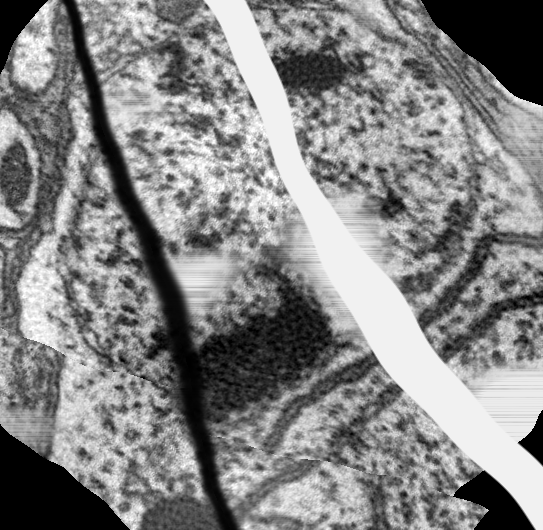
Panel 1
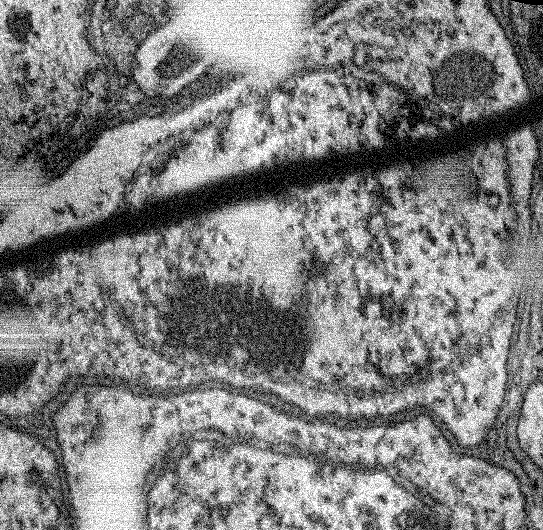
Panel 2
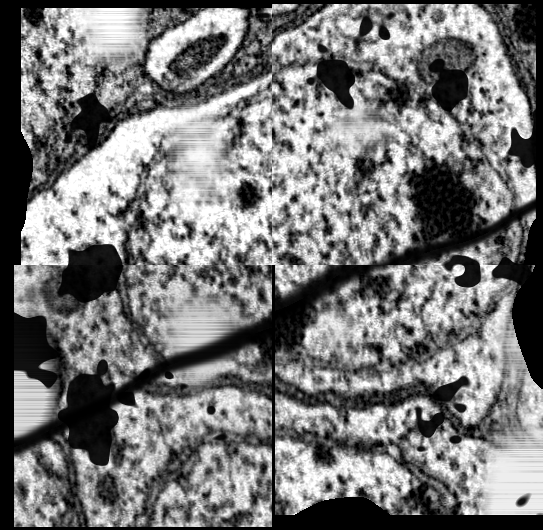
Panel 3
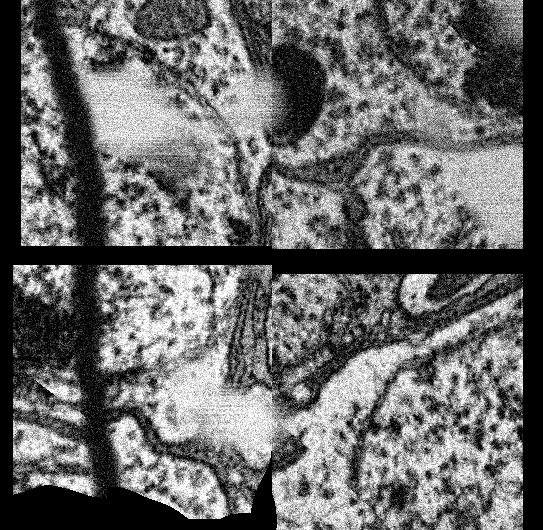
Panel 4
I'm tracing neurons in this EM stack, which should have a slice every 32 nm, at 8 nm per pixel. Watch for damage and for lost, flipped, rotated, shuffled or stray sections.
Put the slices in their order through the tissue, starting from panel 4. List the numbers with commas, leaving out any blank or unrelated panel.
4, 1, 2, 3

